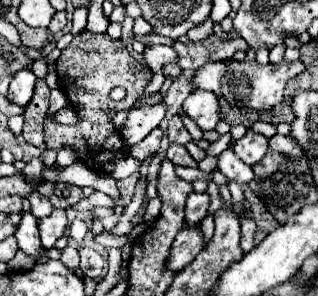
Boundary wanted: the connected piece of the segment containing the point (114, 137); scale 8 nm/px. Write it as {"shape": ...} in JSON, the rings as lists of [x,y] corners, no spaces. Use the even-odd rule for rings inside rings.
{"shape":[[[84,31],[82,35],[76,35],[74,41],[62,51],[60,59],[56,61],[56,73],[60,81],[60,89],[68,95],[72,107],[80,115],[78,125],[60,125],[46,119],[46,143],[50,149],[62,149],[64,145],[72,145],[78,159],[84,161],[92,169],[100,169],[108,161],[118,161],[120,157],[128,155],[128,145],[124,143],[120,129],[116,129],[110,119],[112,115],[104,113],[106,107],[116,109],[130,109],[132,103],[142,95],[144,87],[152,79],[152,71],[148,71],[144,65],[140,65],[130,53],[124,49],[120,39],[110,39],[108,35],[92,35]],[[114,87],[126,89],[124,101],[110,101],[108,93]]]}

